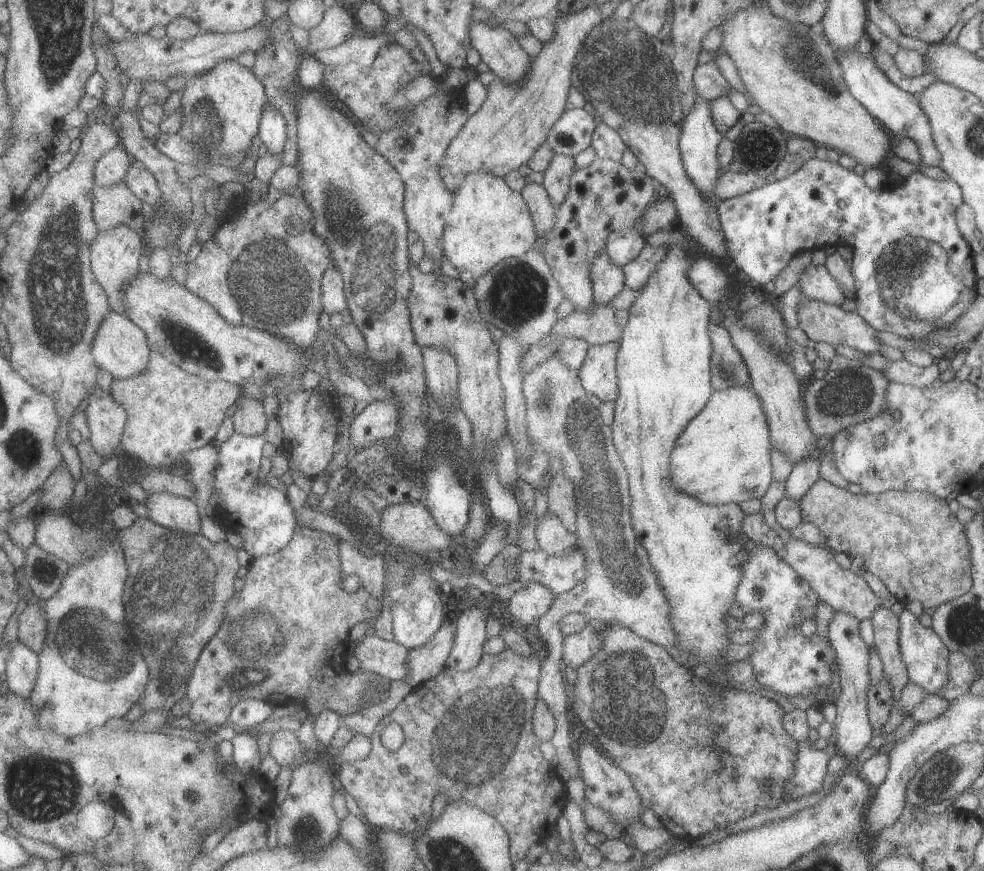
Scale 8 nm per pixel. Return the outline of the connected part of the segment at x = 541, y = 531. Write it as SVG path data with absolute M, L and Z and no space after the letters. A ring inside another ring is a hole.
M546 511L535 525L539 549L547 555L560 555L576 544L576 534L569 532L552 512Z

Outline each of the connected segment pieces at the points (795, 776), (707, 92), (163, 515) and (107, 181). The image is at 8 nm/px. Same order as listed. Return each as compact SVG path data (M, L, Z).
M808 738L797 741L797 754L795 754L795 770L784 783L786 796L784 800L793 800L810 792L815 792L823 784L829 758L839 754L837 748L817 750Z
M713 60L697 63L692 74L692 83L694 92L706 101L725 95L726 91L730 88Z
M149 493L146 504L149 518L157 524L201 535L201 512L195 500L171 493Z
M119 145L104 154L96 164L94 173L97 185L113 186L125 181L132 167L133 156L125 146Z

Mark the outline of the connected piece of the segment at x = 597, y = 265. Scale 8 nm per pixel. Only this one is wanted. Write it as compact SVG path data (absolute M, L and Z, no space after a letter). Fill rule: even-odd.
M605 246L594 256L590 264L589 278L593 300L600 305L609 303L624 286L622 268L611 262Z

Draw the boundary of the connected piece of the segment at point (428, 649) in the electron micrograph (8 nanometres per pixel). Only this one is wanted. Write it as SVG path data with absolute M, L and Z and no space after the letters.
M448 618L437 634L422 647L408 649L406 684L415 688L419 683L433 678L446 666L446 658L452 649L455 623Z

